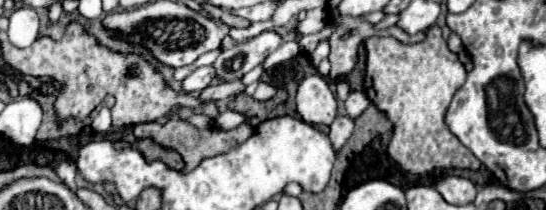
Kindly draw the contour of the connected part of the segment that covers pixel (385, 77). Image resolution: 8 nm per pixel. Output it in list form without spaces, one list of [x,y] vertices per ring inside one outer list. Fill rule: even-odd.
[[[433,24],[425,32],[425,40],[419,44],[401,44],[395,38],[369,38],[365,40],[365,48],[367,48],[365,94],[377,106],[377,110],[383,110],[383,114],[393,124],[393,138],[387,148],[389,158],[397,162],[405,172],[417,174],[417,176],[429,174],[437,168],[479,170],[481,162],[447,130],[447,124],[445,124],[447,106],[451,104],[453,94],[465,82],[465,66],[459,62],[457,54],[453,54],[447,48],[447,42],[441,36],[441,28]]]

